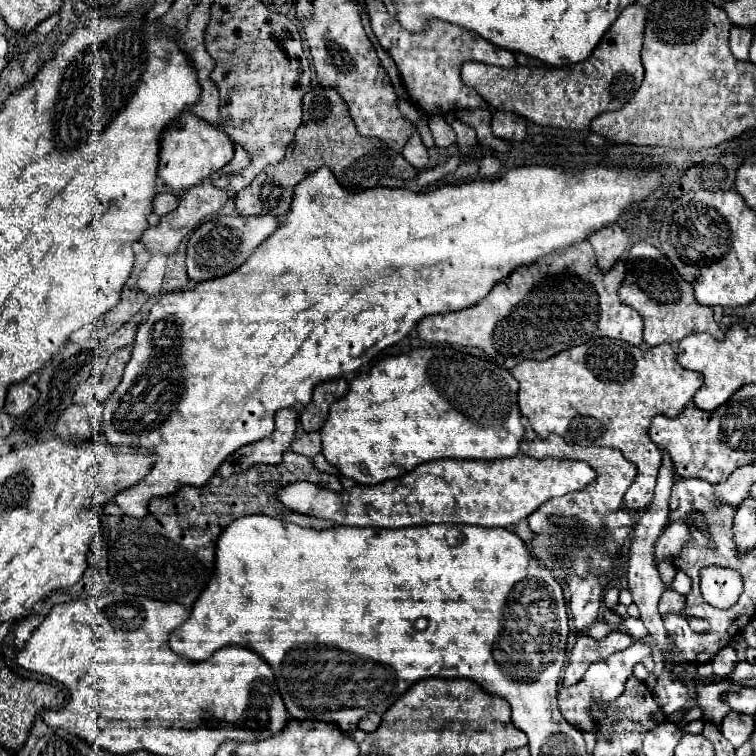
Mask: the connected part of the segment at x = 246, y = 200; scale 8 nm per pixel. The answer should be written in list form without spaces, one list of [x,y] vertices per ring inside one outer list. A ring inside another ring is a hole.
[[[315,86],[303,98],[303,122],[295,132],[295,140],[289,146],[285,158],[273,166],[267,166],[257,178],[235,196],[235,208],[243,216],[273,214],[285,216],[293,202],[295,186],[317,168],[327,166],[341,186],[349,190],[367,190],[379,186],[379,180],[385,176],[397,178],[415,178],[417,168],[411,166],[401,154],[387,146],[385,140],[365,138],[357,134],[357,126],[349,116],[347,104],[341,100],[341,94],[335,88]]]

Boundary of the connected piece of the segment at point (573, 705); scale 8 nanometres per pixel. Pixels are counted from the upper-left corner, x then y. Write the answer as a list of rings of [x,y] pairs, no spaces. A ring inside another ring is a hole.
[[[635,642],[627,650],[611,654],[607,660],[593,662],[589,666],[589,670],[585,672],[587,678],[583,678],[581,682],[577,682],[575,686],[561,686],[561,690],[557,694],[557,700],[559,700],[559,708],[561,708],[563,718],[571,726],[579,728],[581,732],[591,732],[591,734],[597,736],[599,734],[599,724],[595,724],[595,720],[591,716],[591,704],[595,704],[595,702],[599,702],[599,704],[611,704],[611,702],[615,702],[617,696],[625,690],[625,682],[631,676],[633,666],[637,662],[641,662],[645,656],[649,656],[649,654],[651,654],[651,646],[649,644]]]

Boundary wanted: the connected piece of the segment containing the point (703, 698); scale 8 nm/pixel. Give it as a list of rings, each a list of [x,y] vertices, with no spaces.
[[[729,680],[725,682],[697,682],[695,684],[695,700],[697,706],[703,710],[703,718],[711,720],[711,724],[715,724],[717,728],[721,728],[721,720],[723,716],[729,714],[731,708],[727,708],[727,704],[721,702],[721,694],[729,688]]]

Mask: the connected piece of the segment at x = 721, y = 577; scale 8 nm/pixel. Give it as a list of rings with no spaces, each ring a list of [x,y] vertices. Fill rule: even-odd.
[[[707,566],[701,572],[701,594],[715,608],[731,608],[741,594],[741,576],[731,568]]]

